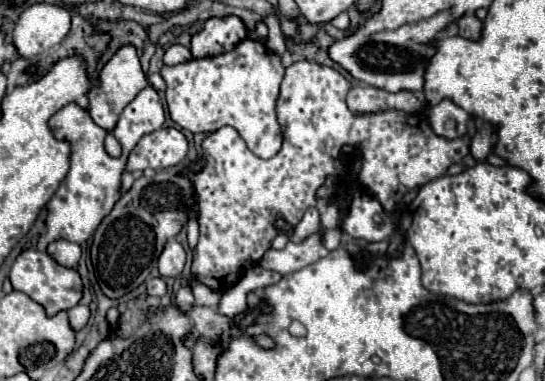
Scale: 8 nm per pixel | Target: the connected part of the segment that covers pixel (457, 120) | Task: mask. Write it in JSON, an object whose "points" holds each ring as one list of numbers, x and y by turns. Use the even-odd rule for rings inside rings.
{"points":[[443,99,441,103,437,103,435,107,429,109,429,121,431,121,433,131,437,135,441,135,441,137,447,137,447,139,455,139,455,137,465,135,467,119,469,119,469,115,459,105,455,105,449,99],[447,121,453,121,455,127,453,129,447,129,445,127]]}

